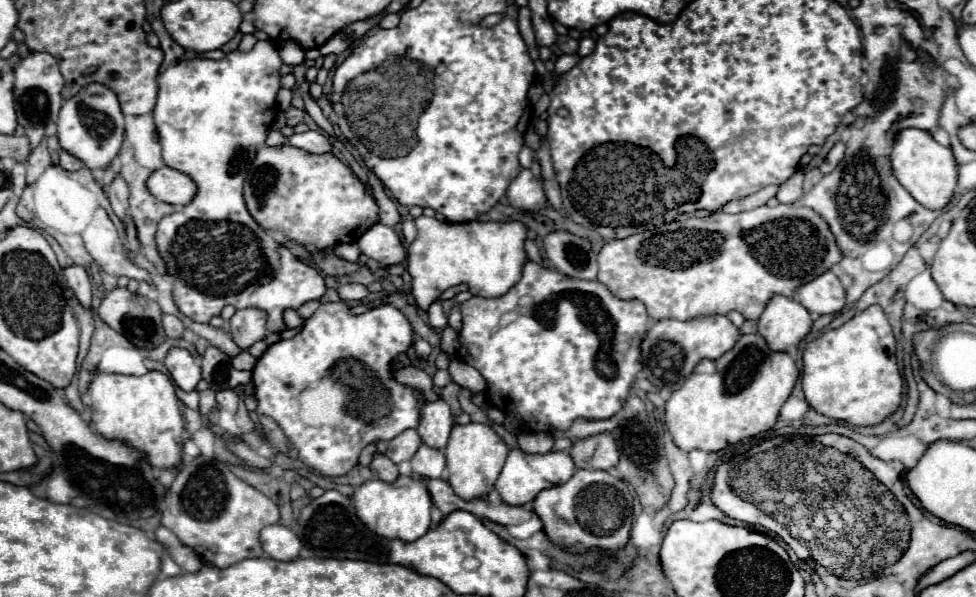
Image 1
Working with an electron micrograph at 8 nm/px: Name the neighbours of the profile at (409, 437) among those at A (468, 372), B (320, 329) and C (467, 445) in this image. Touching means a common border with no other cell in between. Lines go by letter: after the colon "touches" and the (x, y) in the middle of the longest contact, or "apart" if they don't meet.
A: apart
B: touches (401, 432)
C: apart

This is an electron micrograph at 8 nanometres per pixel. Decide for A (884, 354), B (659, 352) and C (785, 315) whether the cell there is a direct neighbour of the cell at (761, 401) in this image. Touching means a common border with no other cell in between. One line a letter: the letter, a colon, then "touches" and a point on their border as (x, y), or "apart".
A: touches (799, 374)
B: touches (707, 359)
C: touches (768, 347)

